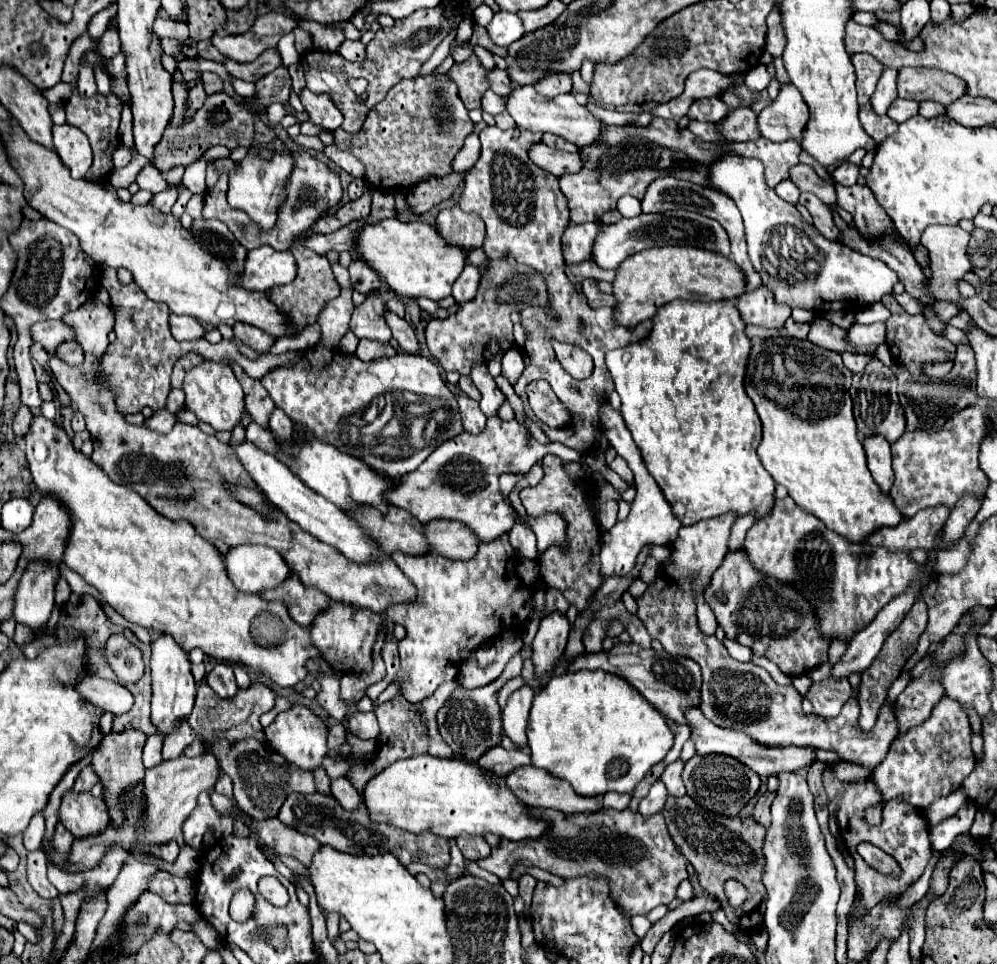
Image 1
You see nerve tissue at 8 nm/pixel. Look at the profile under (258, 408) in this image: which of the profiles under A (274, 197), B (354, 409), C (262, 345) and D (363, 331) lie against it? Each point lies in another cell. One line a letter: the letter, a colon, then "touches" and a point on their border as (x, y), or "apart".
A: apart
B: touches (267, 393)
C: apart
D: apart

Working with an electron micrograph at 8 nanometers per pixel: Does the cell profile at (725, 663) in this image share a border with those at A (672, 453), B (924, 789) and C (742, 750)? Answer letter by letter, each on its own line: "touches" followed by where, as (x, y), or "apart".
A: touches (711, 518)
B: touches (886, 752)
C: touches (750, 735)

